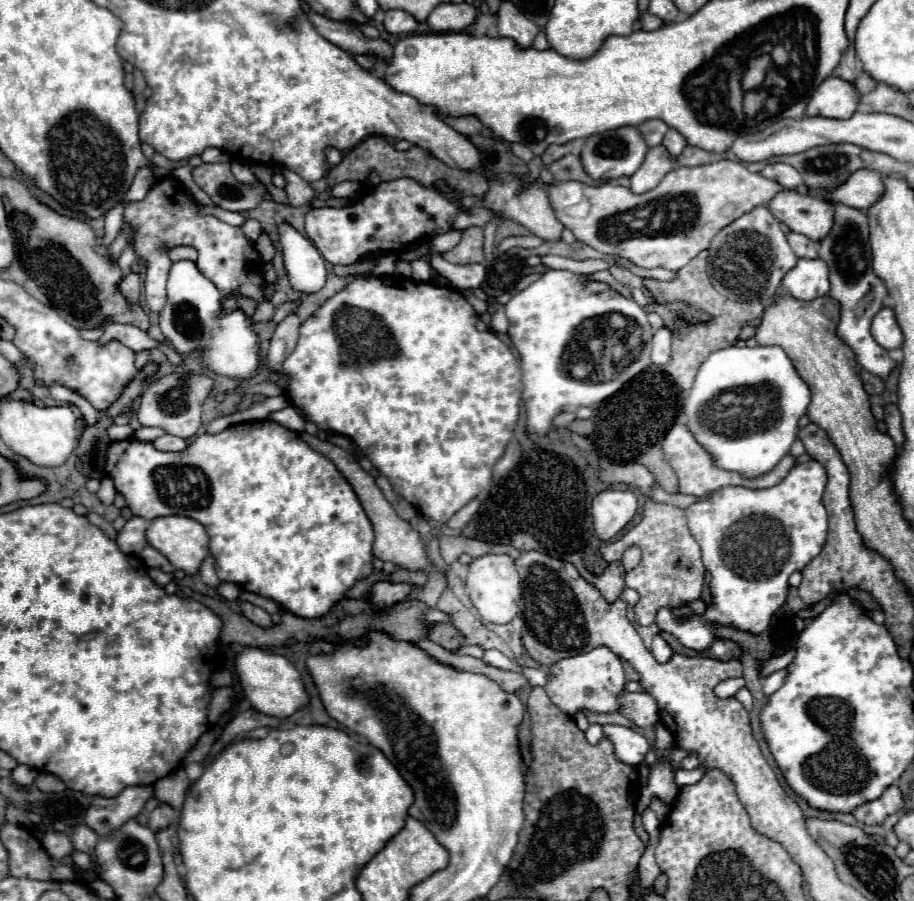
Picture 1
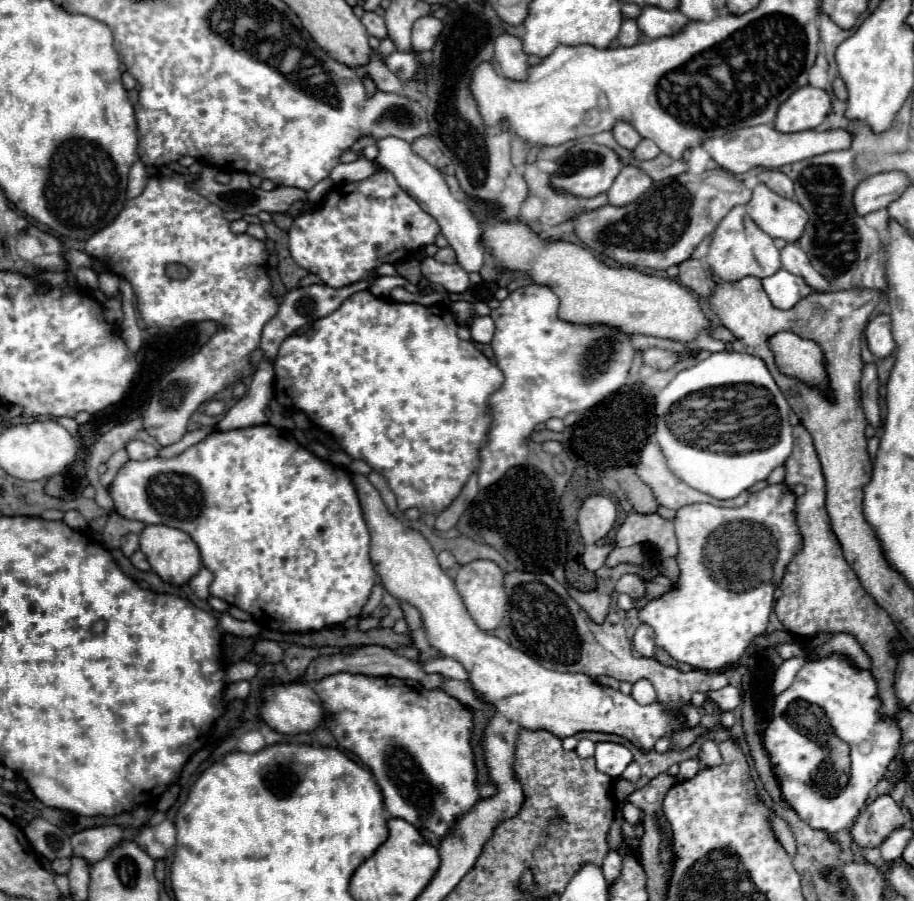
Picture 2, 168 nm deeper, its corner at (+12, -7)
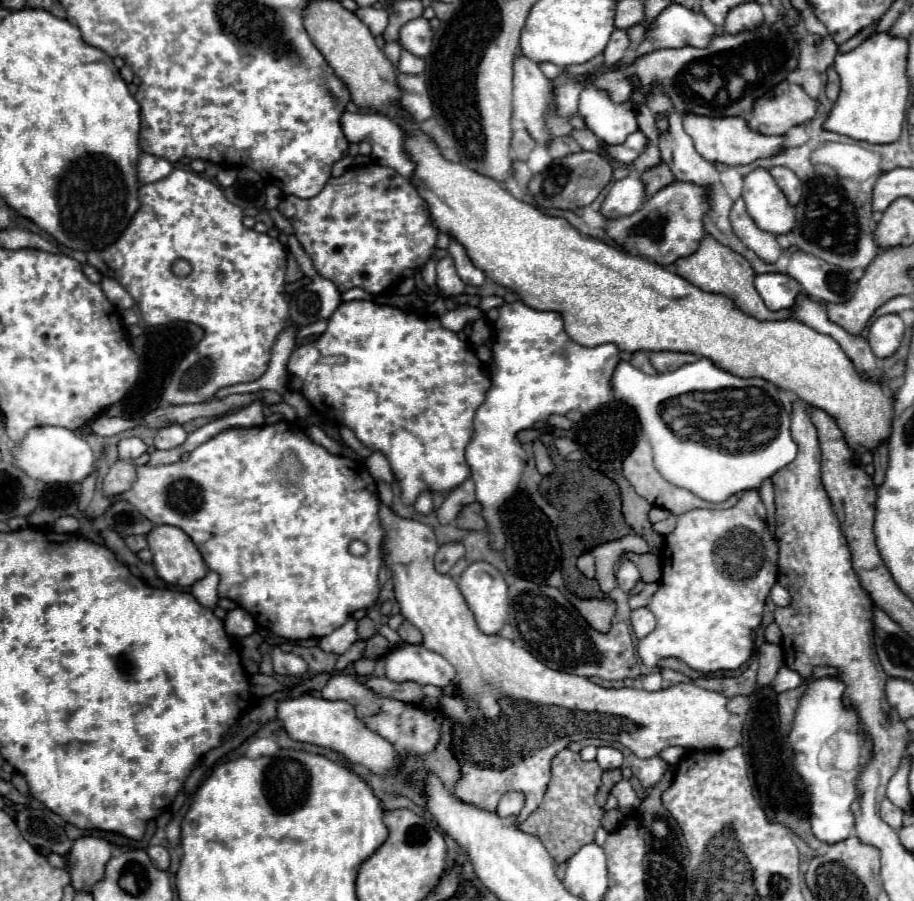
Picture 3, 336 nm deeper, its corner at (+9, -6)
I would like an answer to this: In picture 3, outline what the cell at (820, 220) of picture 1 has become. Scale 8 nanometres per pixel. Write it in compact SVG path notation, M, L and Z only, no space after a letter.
M756 169L744 177L742 199L754 223L772 235L790 233L796 225L796 211L766 169Z

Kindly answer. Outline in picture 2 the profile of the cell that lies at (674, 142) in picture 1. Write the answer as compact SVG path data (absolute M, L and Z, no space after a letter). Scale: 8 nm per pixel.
M643 138L643 140L635 146L633 156L635 156L637 160L651 160L651 158L655 158L659 152L661 152L661 150L657 148L657 144L655 144L653 140L645 140L645 138Z

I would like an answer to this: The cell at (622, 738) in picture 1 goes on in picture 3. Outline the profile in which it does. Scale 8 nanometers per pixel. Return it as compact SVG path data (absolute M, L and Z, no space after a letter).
M598 747L596 761L604 771L612 771L612 769L620 769L622 767L624 755L614 747Z

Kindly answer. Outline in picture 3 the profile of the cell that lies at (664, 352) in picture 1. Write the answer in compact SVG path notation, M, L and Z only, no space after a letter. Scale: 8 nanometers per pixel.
M650 351L648 357L656 367L656 371L660 373L676 371L676 367L682 367L684 363L694 363L696 359L700 359L698 355L692 355L692 353L674 353L674 351Z

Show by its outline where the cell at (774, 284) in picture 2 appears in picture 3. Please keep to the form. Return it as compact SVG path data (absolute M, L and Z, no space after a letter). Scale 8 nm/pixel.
M784 273L756 275L754 285L770 311L792 307L792 303L796 301L796 295L800 295L800 283L796 283L796 279Z

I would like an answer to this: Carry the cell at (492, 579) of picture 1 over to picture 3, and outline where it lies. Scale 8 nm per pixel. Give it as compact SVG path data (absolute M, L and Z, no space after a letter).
M476 561L458 577L458 587L478 627L488 635L498 633L508 619L508 585L502 573L490 563Z

